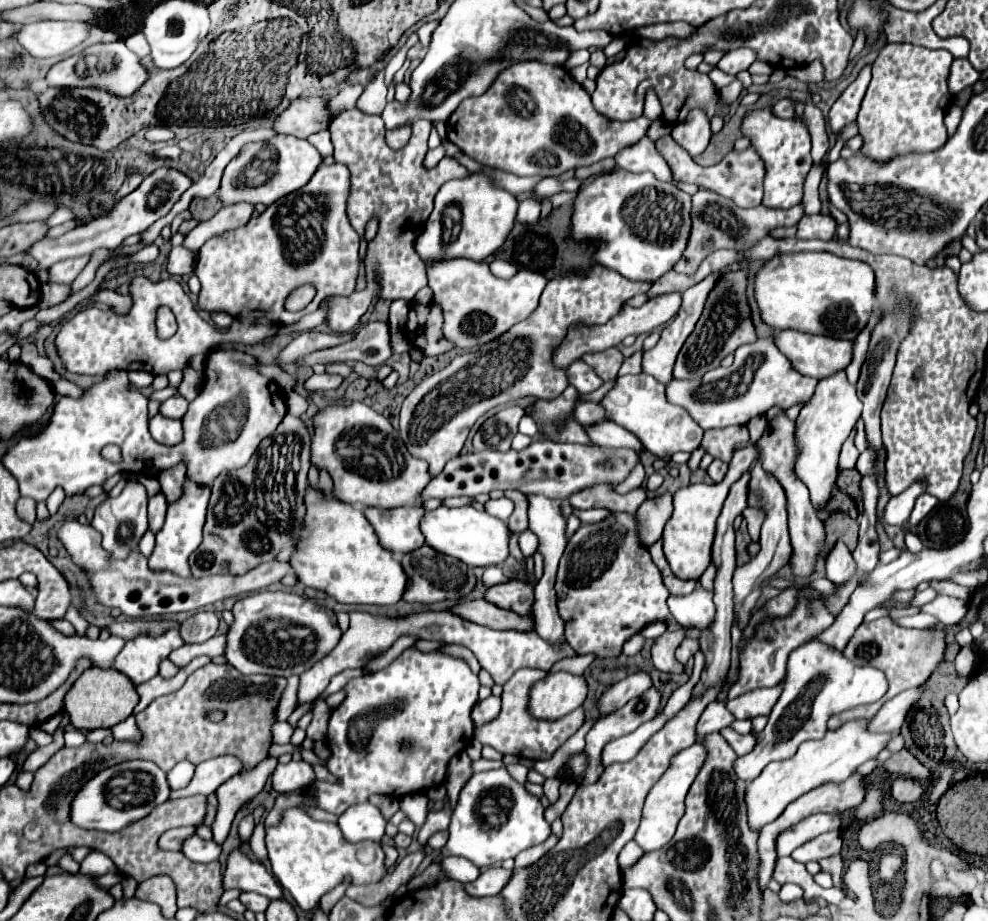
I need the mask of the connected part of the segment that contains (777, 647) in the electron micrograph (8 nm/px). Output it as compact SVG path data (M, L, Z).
M810 588L798 590L797 603L791 612L791 617L787 617L787 621L775 621L775 625L771 625L771 629L763 629L763 633L759 633L759 637L755 637L755 641L751 641L751 645L747 645L747 653L743 653L743 659L741 659L741 675L739 675L739 681L729 689L729 693L727 693L729 699L735 699L751 689L773 687L779 681L783 681L789 653L793 649L797 649L799 645L811 641L811 637L819 635L833 621L831 613L827 613L827 609L823 609L821 595L821 592Z

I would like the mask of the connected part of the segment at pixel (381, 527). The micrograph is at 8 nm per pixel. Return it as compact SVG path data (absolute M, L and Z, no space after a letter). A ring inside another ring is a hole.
M365 507L365 517L373 525L379 535L379 543L393 551L395 555L409 553L411 549L419 549L423 545L423 535L419 533L419 521L423 517L423 509L411 507L395 507L395 509L377 509Z

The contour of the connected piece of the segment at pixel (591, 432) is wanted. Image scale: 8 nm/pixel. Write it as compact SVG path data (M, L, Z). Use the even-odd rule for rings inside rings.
M599 421L593 425L583 427L587 437L595 441L597 445L607 445L607 447L629 447L629 449L643 449L639 445L639 439L633 433L627 433L627 429L611 423L611 421Z

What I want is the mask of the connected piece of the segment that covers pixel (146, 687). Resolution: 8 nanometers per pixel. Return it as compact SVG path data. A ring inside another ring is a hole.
M201 655L201 657L195 657L195 659L193 659L189 665L185 665L183 669L179 669L179 673L177 673L173 679L163 679L163 677L157 675L157 677L153 677L153 679L149 679L149 681L137 685L137 693L139 693L141 701L139 701L139 705L135 707L135 713L143 711L153 699L157 699L157 697L161 697L161 695L165 695L165 693L175 691L179 685L185 683L185 677L187 677L191 671L195 671L195 669L199 669L199 667L203 667L203 665L207 665L209 661L211 661L209 657Z

